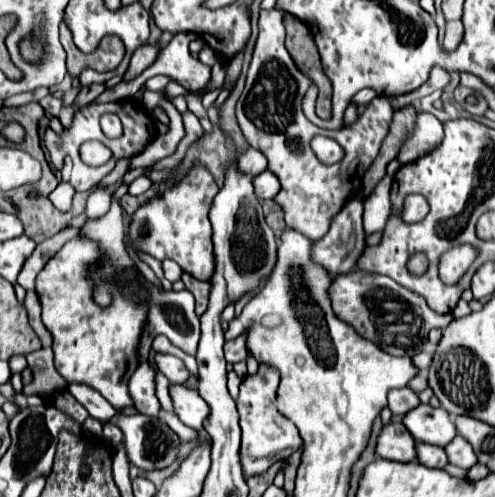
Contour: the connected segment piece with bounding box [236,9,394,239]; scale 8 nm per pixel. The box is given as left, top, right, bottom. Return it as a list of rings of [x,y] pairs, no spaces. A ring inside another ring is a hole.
[[[276,9],[260,11],[258,29],[260,33],[246,75],[246,85],[236,103],[236,119],[246,143],[268,159],[268,171],[272,171],[280,181],[280,193],[274,201],[282,207],[286,225],[308,239],[320,239],[328,231],[332,215],[340,211],[340,205],[344,205],[344,201],[362,187],[364,171],[376,159],[380,143],[388,135],[394,109],[386,99],[386,103],[370,103],[370,113],[362,113],[352,127],[324,131],[312,125],[300,109],[300,101],[312,81],[304,77],[304,73],[298,73],[284,47],[286,29],[282,25],[282,13]],[[314,135],[336,139],[344,149],[342,161],[322,165],[310,149],[310,139]]]

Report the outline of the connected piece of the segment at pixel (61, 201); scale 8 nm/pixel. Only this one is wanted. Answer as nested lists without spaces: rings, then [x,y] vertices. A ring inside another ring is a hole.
[[[62,183],[54,189],[54,193],[50,195],[50,201],[54,203],[56,209],[60,209],[62,213],[68,213],[72,209],[72,197],[74,197],[74,189],[68,183]]]

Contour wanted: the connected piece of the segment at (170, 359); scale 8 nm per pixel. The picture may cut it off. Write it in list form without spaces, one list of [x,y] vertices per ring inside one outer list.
[[[156,353],[154,357],[154,367],[158,371],[162,371],[170,383],[184,383],[188,379],[188,369],[184,367],[184,363],[174,357],[174,355],[166,355],[166,353]]]

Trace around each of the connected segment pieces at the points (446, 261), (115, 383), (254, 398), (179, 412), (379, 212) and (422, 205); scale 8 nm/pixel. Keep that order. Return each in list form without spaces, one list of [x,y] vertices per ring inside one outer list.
[[[460,243],[440,255],[438,261],[438,275],[440,281],[446,285],[456,285],[460,277],[468,271],[468,267],[478,257],[478,249],[470,243]]]
[[[82,237],[70,239],[40,271],[40,275],[36,279],[36,293],[42,303],[42,323],[52,333],[52,339],[54,339],[52,351],[54,351],[54,365],[56,365],[58,373],[68,383],[82,383],[82,385],[94,387],[114,409],[120,411],[122,407],[132,405],[132,397],[128,393],[128,379],[134,373],[134,369],[138,367],[136,347],[138,347],[142,327],[144,327],[146,305],[130,303],[120,293],[116,293],[112,305],[106,309],[100,309],[92,301],[92,287],[88,281],[88,273],[90,273],[90,269],[94,269],[98,257],[100,257],[100,253],[92,241],[82,239]]]
[[[260,363],[258,373],[246,375],[240,383],[240,395],[238,395],[238,413],[240,413],[240,429],[242,429],[240,463],[246,479],[252,475],[266,473],[272,463],[288,459],[298,447],[302,447],[302,437],[296,425],[276,409],[278,381],[280,381],[278,369]]]
[[[170,385],[170,397],[174,403],[176,417],[184,425],[200,431],[204,417],[208,415],[208,407],[206,401],[196,393],[196,389],[188,389],[184,385]]]
[[[384,175],[382,181],[376,185],[376,189],[364,199],[364,215],[362,215],[362,223],[364,223],[364,233],[370,235],[374,231],[382,231],[386,225],[386,221],[392,217],[394,209],[390,203],[390,177]]]
[[[418,193],[408,195],[406,199],[410,199],[410,201],[404,201],[398,217],[400,217],[404,223],[422,221],[422,219],[426,217],[426,213],[428,213],[428,201],[426,201],[422,195],[418,195]]]

